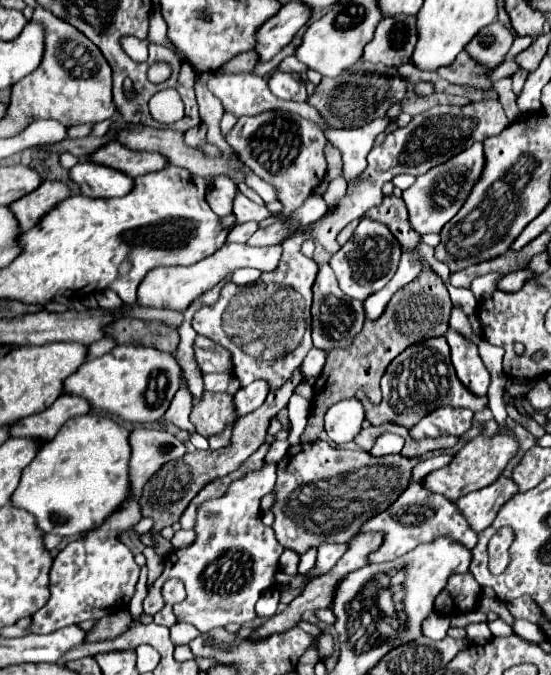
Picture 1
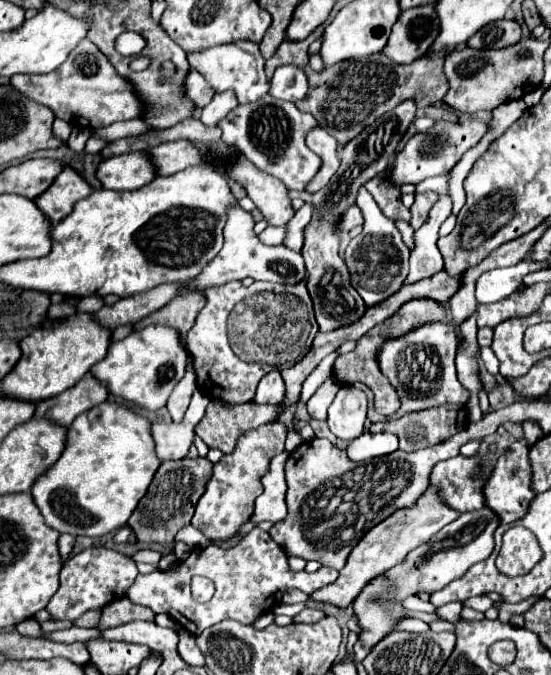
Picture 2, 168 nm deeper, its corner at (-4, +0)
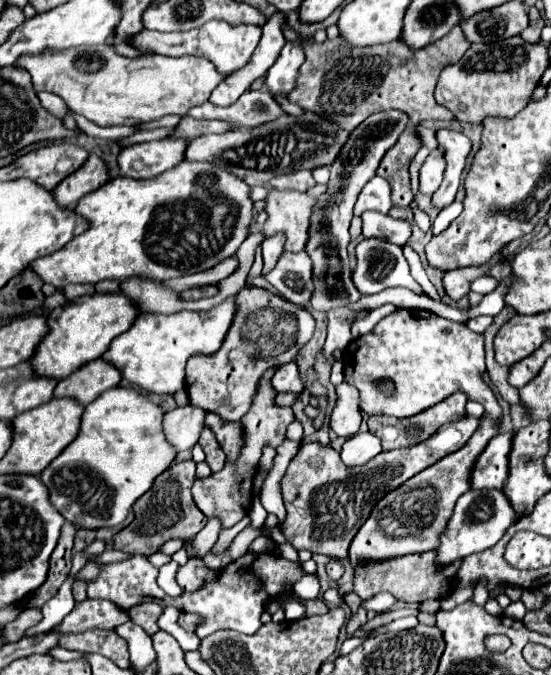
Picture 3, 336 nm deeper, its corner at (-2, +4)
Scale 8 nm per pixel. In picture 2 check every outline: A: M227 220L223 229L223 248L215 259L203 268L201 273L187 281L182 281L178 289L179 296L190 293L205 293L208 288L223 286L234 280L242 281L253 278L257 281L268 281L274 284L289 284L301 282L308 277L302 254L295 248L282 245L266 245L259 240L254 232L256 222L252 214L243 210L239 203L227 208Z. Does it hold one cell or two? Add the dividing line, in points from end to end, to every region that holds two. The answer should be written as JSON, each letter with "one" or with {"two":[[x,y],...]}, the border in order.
{"A":"one"}

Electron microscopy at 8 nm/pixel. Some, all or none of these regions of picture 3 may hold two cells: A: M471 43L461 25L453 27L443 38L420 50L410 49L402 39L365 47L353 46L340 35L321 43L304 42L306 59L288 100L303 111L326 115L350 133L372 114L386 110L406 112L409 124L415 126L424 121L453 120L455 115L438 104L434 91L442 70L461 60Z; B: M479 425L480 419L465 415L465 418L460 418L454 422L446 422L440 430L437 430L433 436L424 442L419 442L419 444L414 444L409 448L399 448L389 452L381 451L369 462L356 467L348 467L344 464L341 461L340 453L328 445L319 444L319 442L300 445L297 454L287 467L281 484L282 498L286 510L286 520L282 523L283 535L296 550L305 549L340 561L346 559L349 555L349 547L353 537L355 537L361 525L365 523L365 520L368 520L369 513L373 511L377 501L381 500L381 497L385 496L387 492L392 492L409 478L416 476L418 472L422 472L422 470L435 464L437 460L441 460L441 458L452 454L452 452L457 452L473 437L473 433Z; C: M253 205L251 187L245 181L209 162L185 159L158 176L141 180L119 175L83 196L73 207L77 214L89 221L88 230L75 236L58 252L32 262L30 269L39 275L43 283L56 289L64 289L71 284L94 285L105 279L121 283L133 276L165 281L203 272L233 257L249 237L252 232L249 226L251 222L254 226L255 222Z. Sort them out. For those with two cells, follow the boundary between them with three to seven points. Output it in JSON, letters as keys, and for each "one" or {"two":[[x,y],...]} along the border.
{"A":"one","B":"one","C":"one"}

